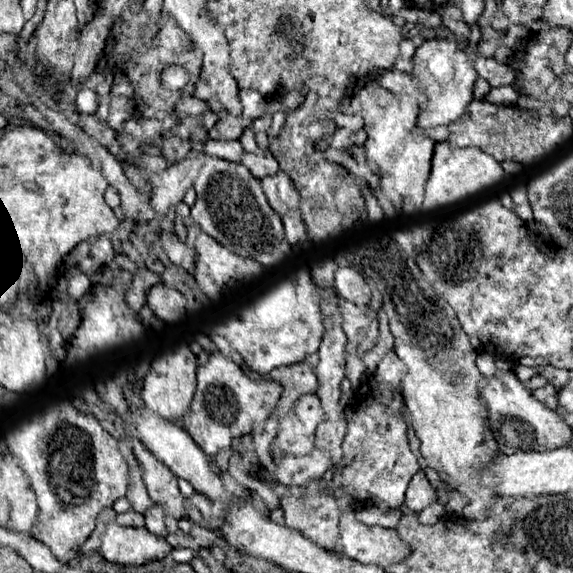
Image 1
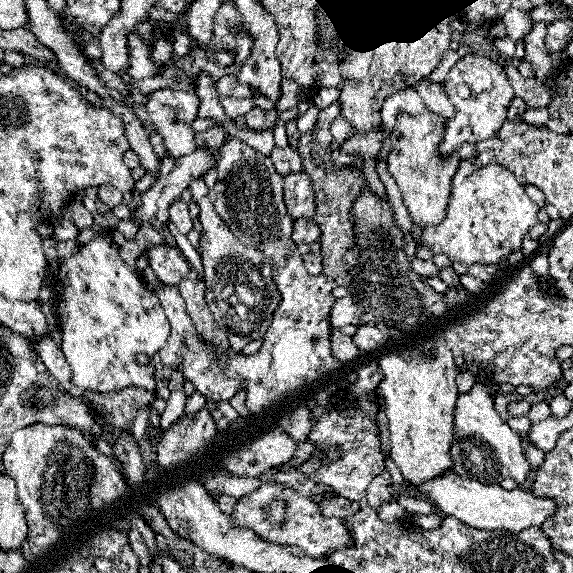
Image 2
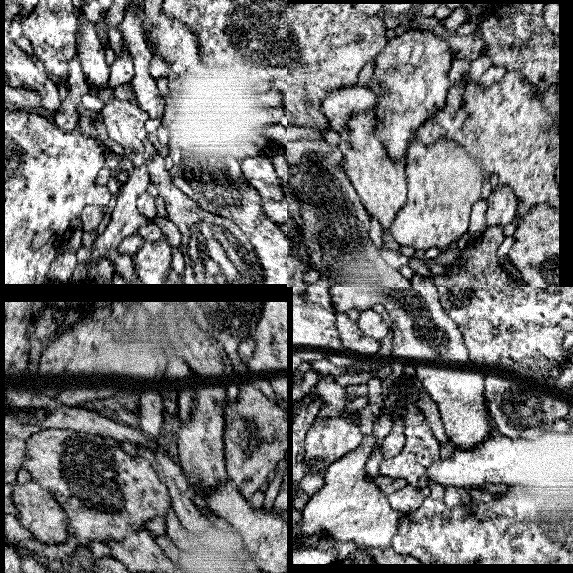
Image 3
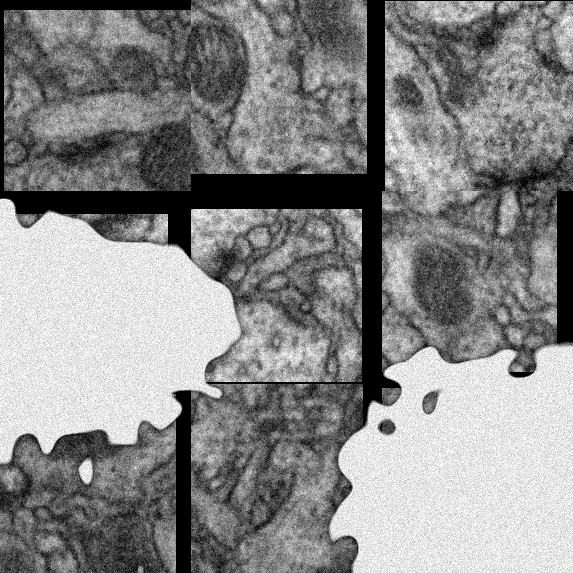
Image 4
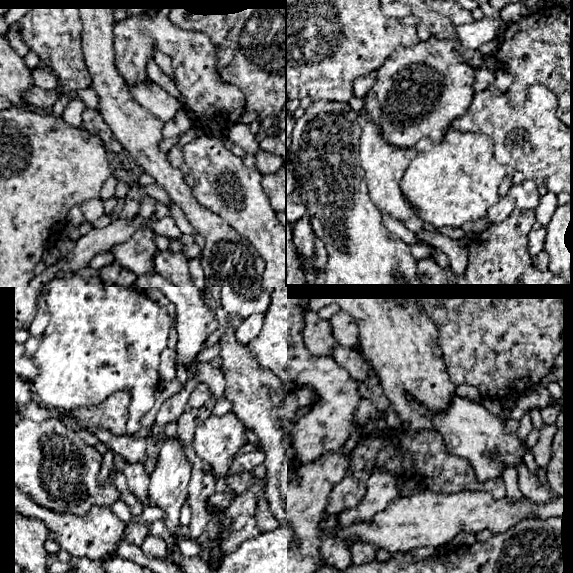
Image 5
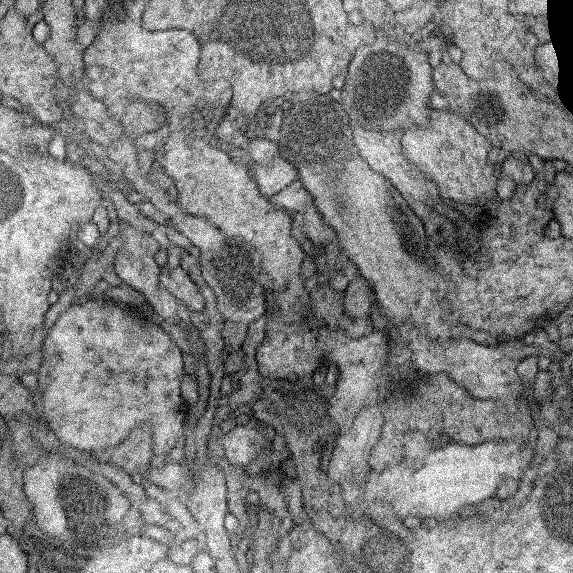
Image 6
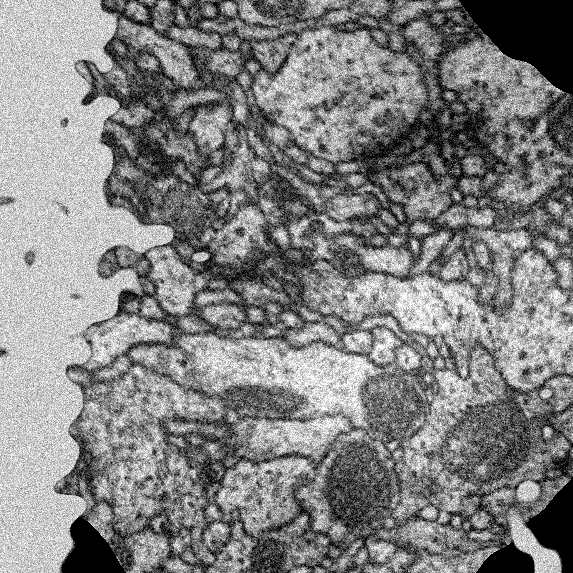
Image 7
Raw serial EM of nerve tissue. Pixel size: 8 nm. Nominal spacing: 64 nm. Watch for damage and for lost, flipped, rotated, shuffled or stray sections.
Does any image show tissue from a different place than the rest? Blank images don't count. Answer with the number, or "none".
none

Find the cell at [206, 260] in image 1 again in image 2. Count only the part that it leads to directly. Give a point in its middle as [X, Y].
[225, 259]

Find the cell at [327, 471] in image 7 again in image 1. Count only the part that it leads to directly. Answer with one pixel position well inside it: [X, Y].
[444, 70]

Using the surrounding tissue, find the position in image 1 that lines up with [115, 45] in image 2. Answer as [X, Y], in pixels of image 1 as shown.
[83, 88]

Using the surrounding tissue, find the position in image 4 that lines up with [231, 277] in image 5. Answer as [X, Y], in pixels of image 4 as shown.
[211, 65]

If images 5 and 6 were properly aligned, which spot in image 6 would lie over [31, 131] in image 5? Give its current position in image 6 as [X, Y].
[20, 169]

